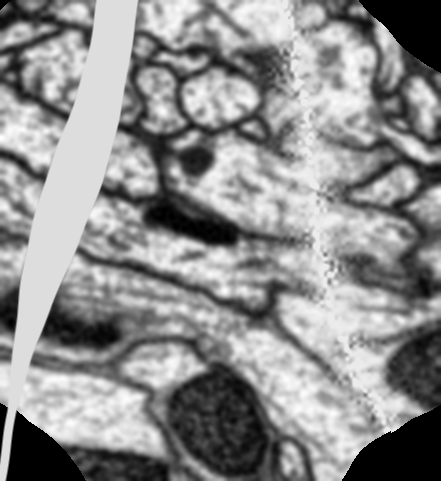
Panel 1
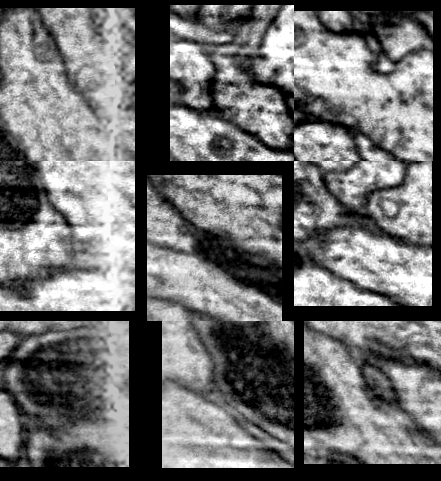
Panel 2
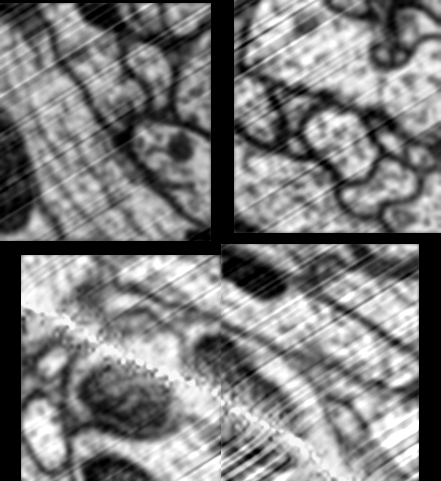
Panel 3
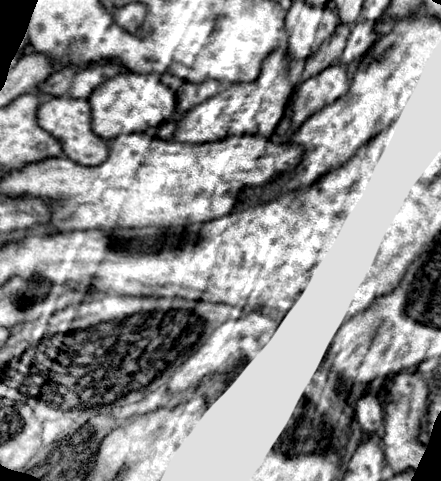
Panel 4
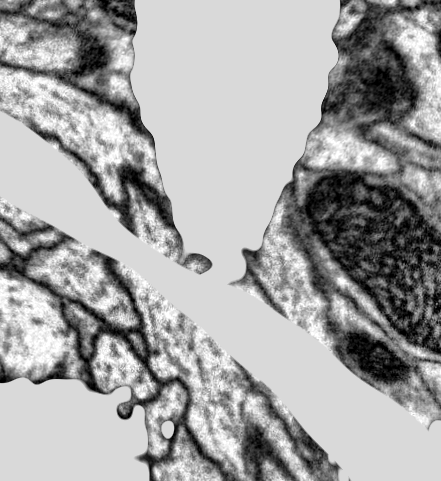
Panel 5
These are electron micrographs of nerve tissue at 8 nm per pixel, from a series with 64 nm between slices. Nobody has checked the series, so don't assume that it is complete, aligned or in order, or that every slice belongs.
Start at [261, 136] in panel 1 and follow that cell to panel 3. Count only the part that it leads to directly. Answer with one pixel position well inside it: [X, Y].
[295, 146]

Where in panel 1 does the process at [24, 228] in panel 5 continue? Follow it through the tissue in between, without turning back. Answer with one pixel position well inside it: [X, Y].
[398, 182]

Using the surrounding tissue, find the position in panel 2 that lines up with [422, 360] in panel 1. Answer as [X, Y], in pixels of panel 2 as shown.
[13, 188]

